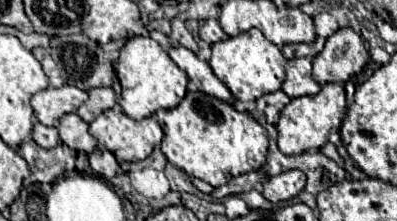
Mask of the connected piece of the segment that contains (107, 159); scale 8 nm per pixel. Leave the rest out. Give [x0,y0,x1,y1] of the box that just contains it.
[89,147,119,181]

